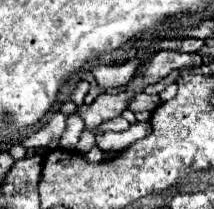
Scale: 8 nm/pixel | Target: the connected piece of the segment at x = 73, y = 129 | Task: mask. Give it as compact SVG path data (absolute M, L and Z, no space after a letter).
M76 113L76 115L70 115L68 117L68 129L62 135L62 139L60 139L60 149L74 151L76 149L76 143L78 143L78 137L80 137L80 117Z

